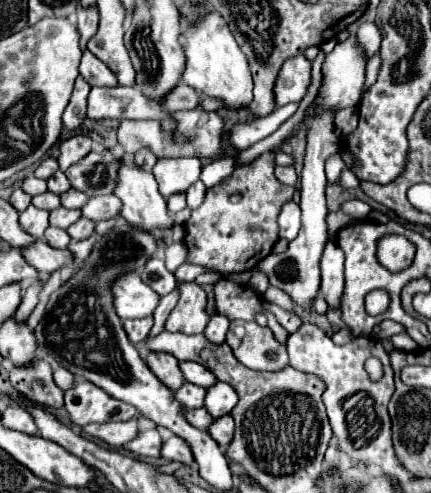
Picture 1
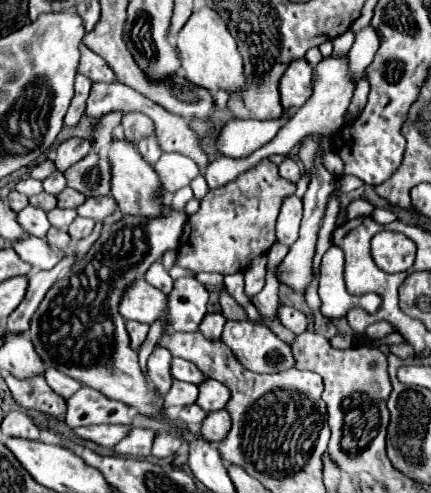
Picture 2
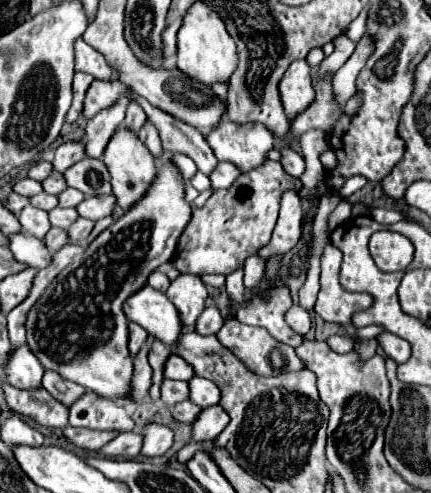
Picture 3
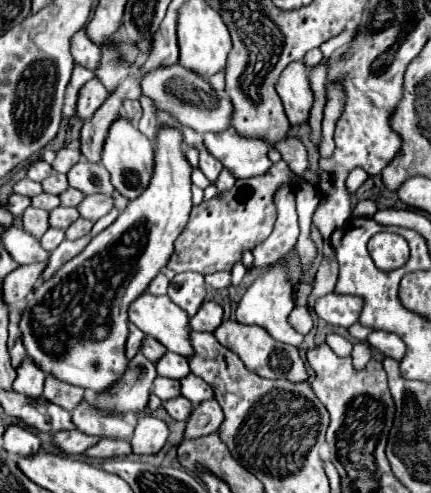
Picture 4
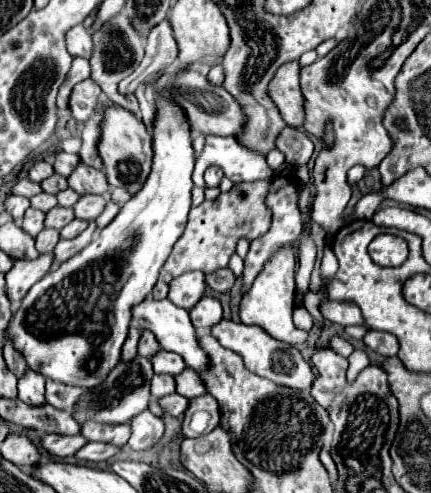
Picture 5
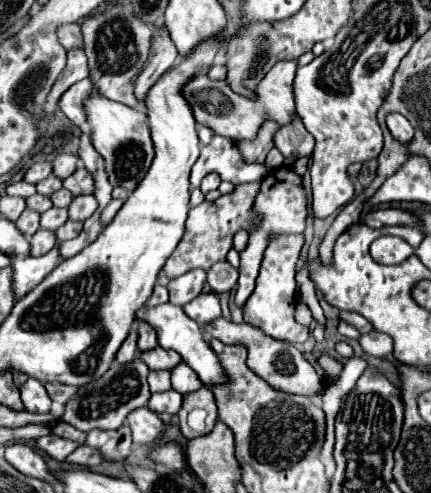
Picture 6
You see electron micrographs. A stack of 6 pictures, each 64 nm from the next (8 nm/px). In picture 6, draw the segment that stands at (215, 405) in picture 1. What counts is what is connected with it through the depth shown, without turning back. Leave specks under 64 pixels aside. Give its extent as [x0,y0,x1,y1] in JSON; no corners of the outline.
[172,364,200,394]

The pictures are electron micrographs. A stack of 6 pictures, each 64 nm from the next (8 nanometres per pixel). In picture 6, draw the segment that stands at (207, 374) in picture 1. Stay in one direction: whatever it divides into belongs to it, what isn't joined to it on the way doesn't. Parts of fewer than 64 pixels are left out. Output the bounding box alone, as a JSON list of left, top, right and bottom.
[142,346,182,370]

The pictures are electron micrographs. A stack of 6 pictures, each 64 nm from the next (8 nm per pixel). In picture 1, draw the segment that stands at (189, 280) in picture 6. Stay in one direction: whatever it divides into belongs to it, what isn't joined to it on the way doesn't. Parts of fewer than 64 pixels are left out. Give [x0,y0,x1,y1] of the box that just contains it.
[164,282,210,334]

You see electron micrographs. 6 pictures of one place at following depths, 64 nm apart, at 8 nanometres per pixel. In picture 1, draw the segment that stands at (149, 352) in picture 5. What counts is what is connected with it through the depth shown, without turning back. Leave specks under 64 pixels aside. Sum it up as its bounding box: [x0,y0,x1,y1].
[146,352,186,390]

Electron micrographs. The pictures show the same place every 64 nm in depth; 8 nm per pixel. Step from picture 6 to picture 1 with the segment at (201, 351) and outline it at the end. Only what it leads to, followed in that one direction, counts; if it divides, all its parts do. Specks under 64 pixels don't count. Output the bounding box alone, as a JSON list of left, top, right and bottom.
[112,272,160,320]

